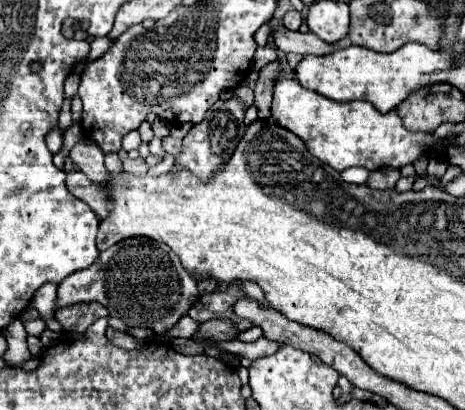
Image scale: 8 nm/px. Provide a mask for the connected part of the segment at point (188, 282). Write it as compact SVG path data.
M120 243L112 245L108 251L100 253L92 267L78 271L76 275L68 275L68 279L58 285L56 307L60 309L76 303L98 301L110 311L110 317L124 319L128 327L144 327L156 335L164 335L182 315L188 313L192 303L198 299L200 293L196 281L180 265L180 259L170 249L166 253L162 251L158 261L144 263L144 259L134 257L122 259L120 247Z

